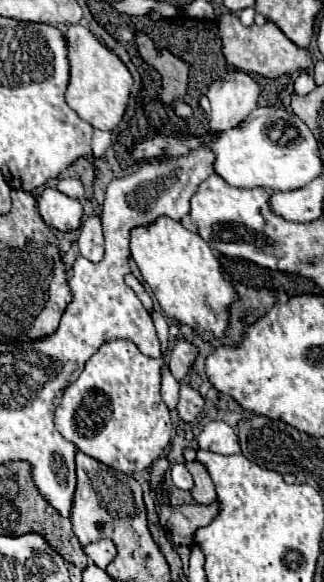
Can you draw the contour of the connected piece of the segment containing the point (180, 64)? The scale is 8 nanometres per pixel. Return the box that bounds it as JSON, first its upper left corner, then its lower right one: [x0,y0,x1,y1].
[136,33,188,107]

